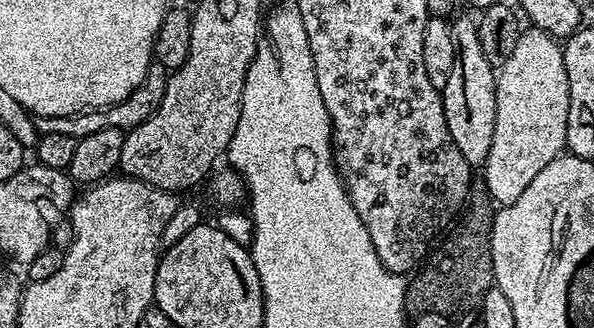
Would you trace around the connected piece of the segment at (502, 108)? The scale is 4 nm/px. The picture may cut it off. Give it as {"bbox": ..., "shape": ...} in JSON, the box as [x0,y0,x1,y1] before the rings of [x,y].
{"bbox":[484,26,568,205],"shape":[[[530,26],[519,33],[516,47],[497,71],[496,126],[492,130],[492,150],[484,165],[489,199],[495,205],[516,202],[520,194],[566,148],[568,122],[568,74],[559,41]]]}

